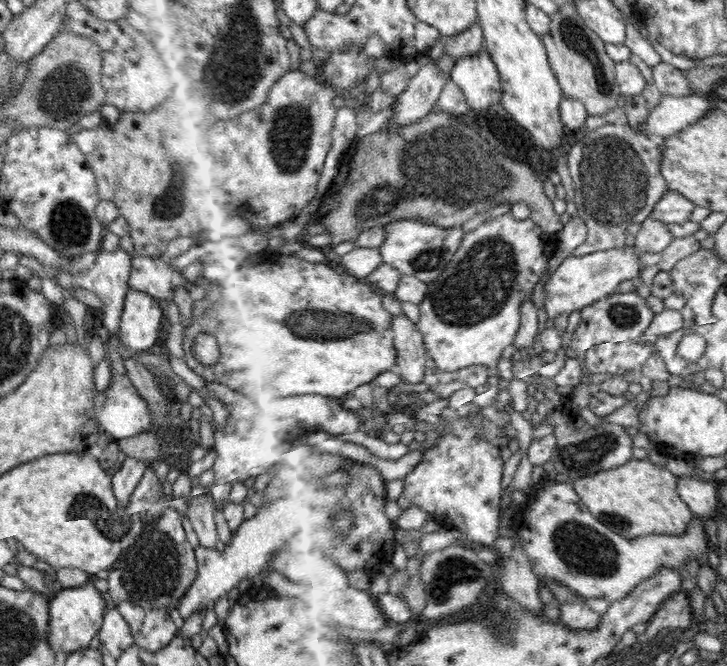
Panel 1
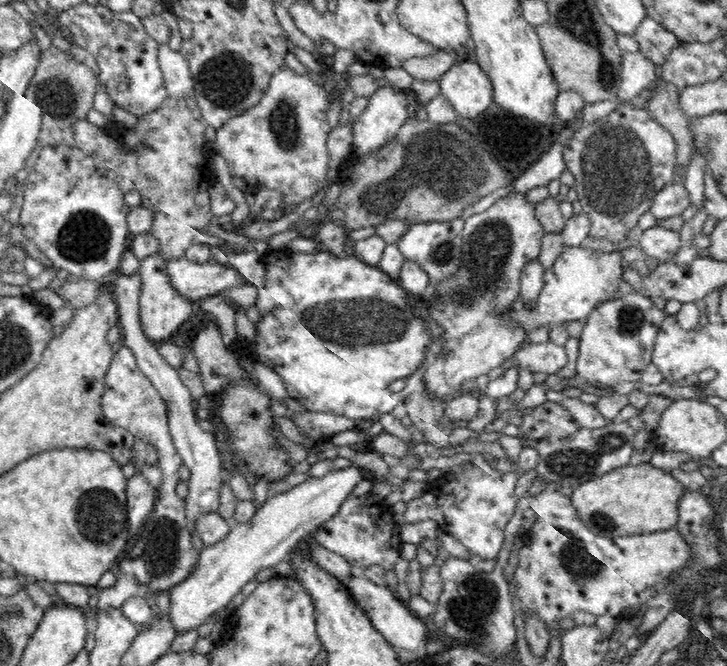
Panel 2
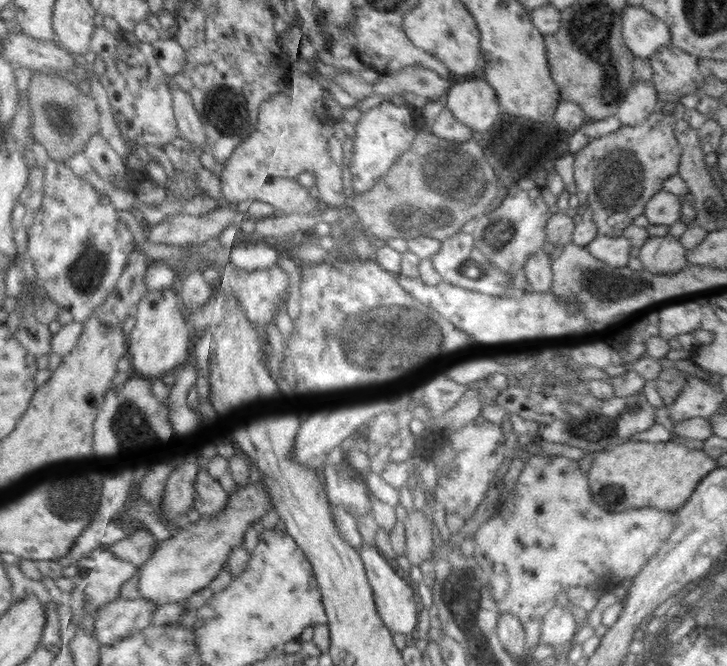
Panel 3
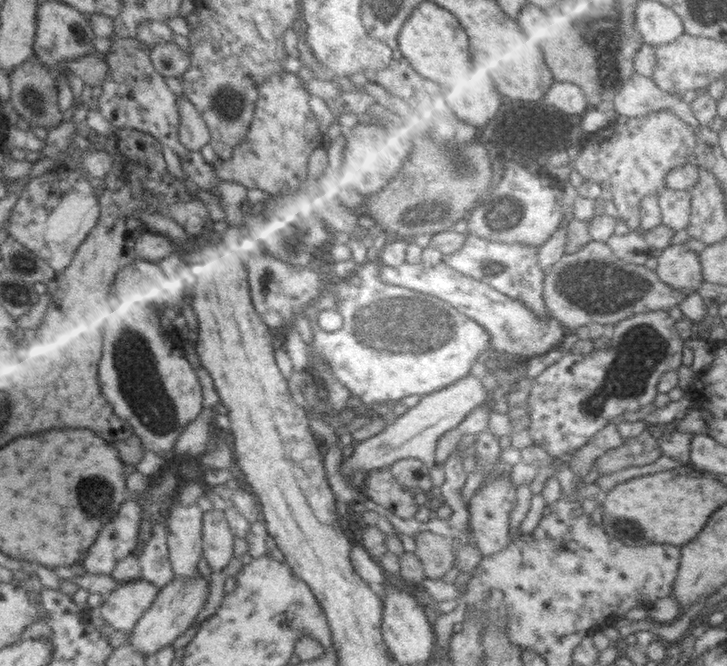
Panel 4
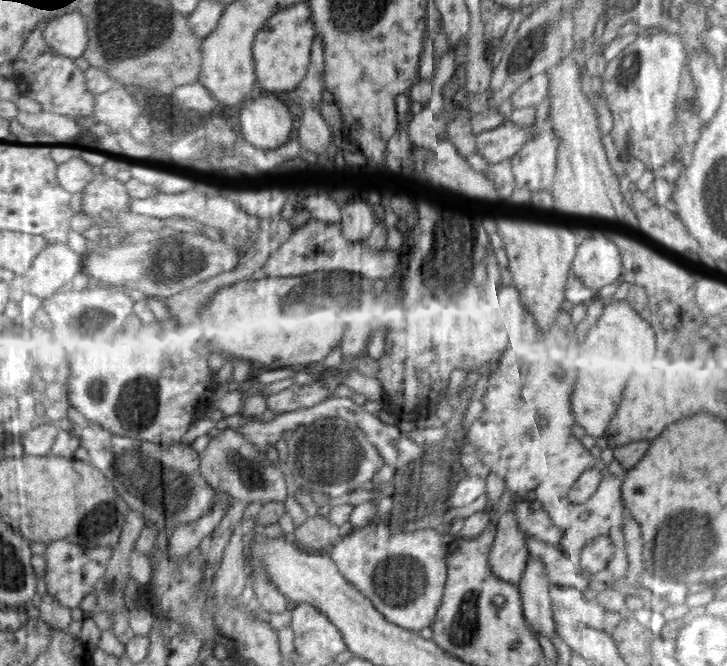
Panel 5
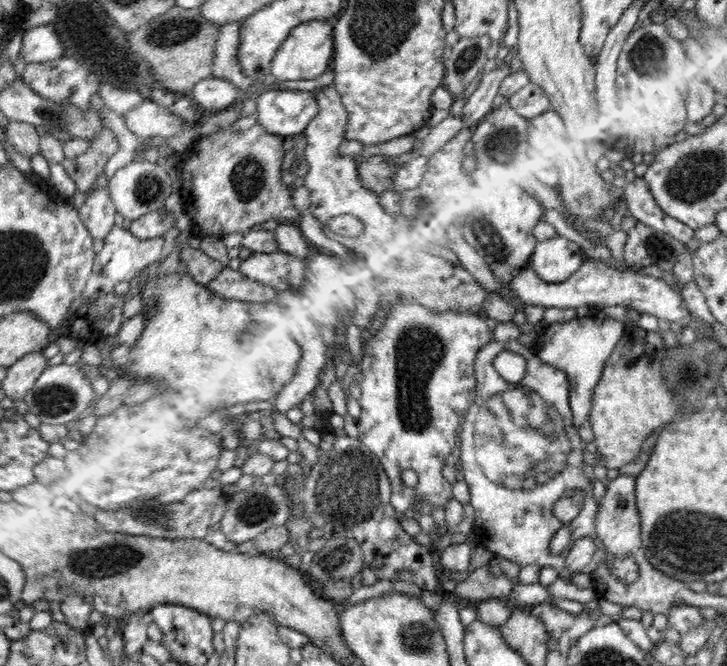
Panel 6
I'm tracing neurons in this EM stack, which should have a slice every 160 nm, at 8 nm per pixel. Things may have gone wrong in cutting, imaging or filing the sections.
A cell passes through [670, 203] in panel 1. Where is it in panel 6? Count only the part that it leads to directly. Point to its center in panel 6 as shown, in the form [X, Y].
[98, 213]

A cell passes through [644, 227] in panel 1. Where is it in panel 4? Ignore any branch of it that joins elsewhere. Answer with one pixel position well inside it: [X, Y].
[678, 267]

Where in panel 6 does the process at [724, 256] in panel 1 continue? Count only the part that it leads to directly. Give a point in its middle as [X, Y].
[14, 337]

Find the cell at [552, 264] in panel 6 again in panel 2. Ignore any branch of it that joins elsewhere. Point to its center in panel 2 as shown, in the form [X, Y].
[162, 311]

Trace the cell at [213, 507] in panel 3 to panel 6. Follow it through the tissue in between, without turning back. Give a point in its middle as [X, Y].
[525, 634]

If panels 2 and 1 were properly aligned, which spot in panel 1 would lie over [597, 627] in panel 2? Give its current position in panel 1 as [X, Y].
[604, 615]

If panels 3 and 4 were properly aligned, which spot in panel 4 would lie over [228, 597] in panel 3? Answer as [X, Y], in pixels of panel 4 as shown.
[221, 627]

